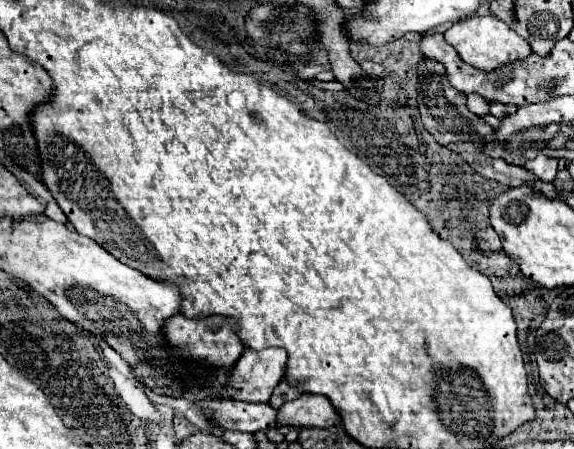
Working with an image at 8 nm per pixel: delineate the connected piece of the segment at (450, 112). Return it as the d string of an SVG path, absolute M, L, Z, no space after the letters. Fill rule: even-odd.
M422 59L416 65L416 75L418 75L418 111L422 117L422 123L426 127L426 131L444 147L456 151L462 159L466 159L482 177L488 179L496 179L506 187L520 187L520 185L530 185L540 189L546 197L558 197L554 183L544 183L538 177L534 177L532 173L528 173L524 167L516 167L516 165L508 165L502 163L498 159L488 159L484 157L484 153L480 151L480 139L484 139L484 135L492 135L492 127L486 125L478 115L470 113L466 107L466 93L454 89L448 83L446 77L446 67L434 59Z

